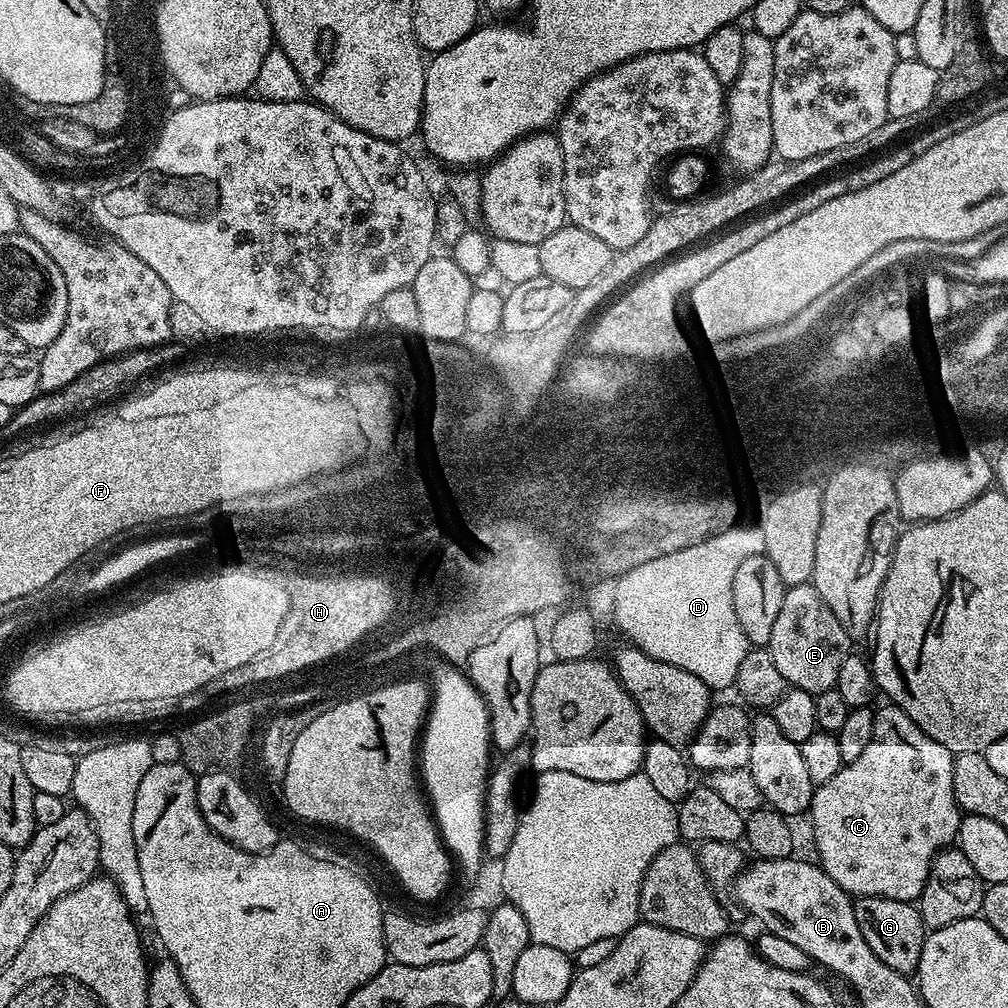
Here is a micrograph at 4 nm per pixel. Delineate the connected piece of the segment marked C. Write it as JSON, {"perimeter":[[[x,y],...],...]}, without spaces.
{"perimeter":[[[887,707],[875,709],[872,741],[861,756],[840,768],[834,778],[815,785],[807,815],[812,816],[815,859],[849,896],[894,898],[911,904],[919,901],[936,855],[955,841],[962,813],[954,798],[954,754],[927,736],[901,708]]]}

